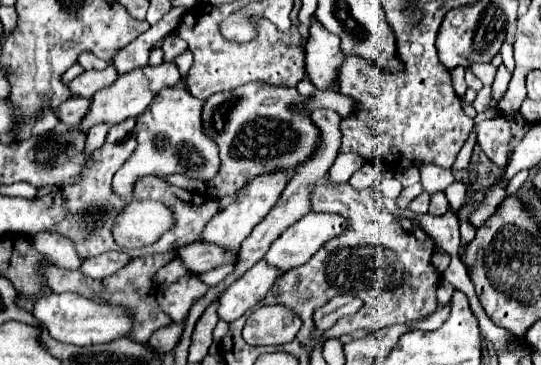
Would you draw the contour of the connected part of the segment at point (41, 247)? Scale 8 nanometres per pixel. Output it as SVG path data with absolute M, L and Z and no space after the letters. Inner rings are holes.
M34 233L30 235L34 249L62 269L78 269L80 257L76 257L76 249L72 247L72 241L64 241L64 237L56 237L52 233Z

